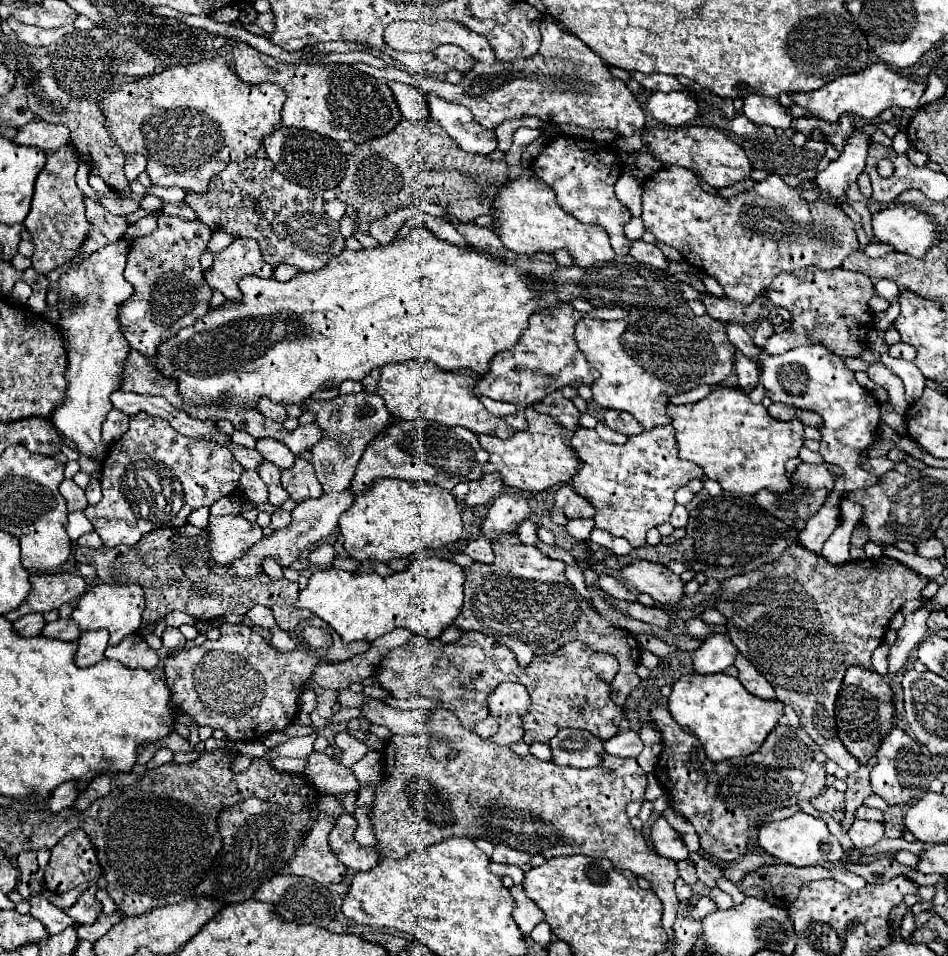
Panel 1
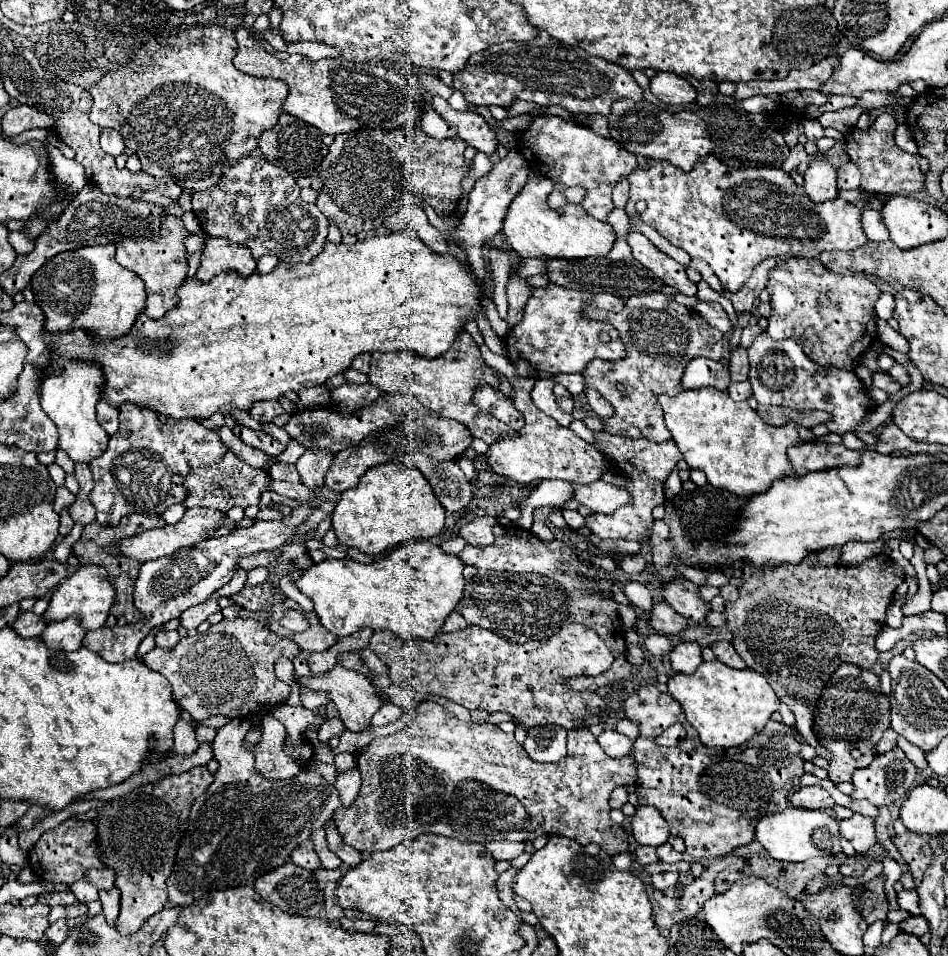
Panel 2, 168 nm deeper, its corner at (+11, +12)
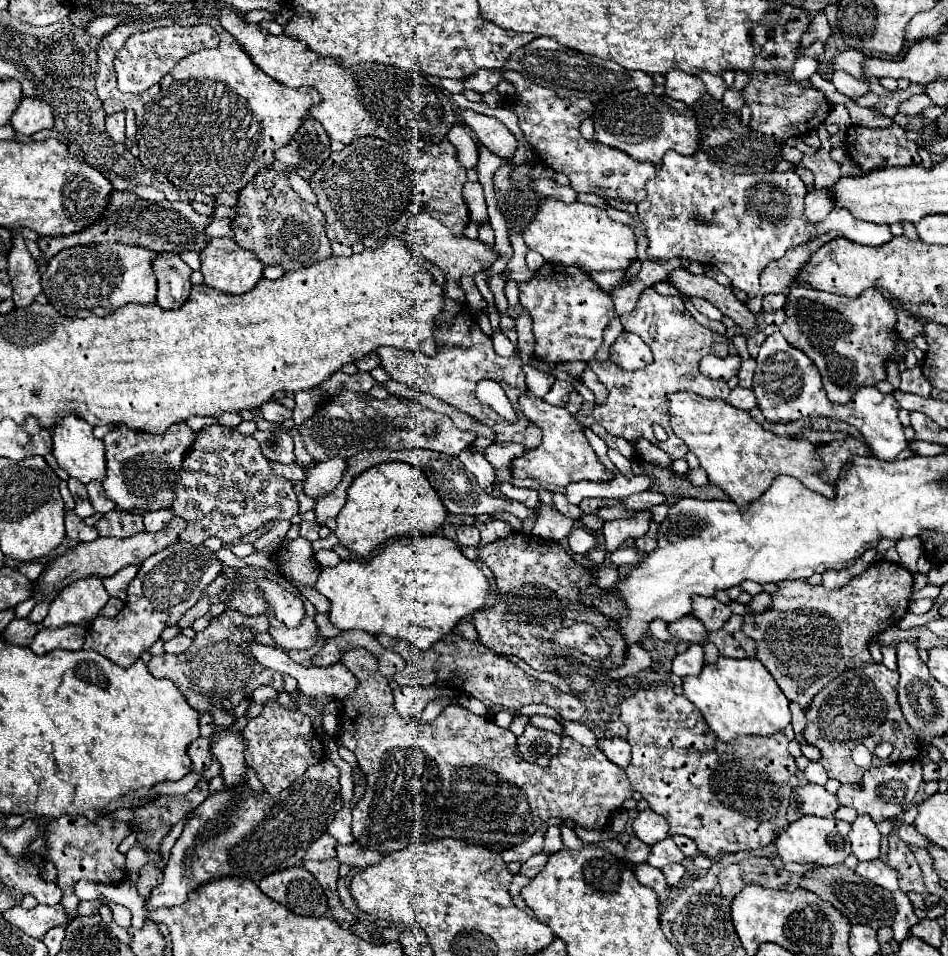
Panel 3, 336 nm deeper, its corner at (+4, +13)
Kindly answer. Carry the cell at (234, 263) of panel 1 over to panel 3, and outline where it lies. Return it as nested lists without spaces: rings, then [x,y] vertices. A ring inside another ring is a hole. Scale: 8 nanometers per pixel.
[[[214,238],[200,252],[200,258],[202,258],[204,284],[218,288],[226,294],[244,294],[244,292],[252,290],[258,284],[258,280],[262,278],[262,272],[264,272],[264,264],[256,258],[256,254],[250,252],[250,250],[244,250],[232,238]]]

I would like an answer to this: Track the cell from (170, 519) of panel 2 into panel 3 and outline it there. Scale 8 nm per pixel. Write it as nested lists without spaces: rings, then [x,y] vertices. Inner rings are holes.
[[[156,510],[156,512],[146,512],[144,514],[144,526],[148,532],[158,532],[166,528],[166,524],[174,518],[174,512],[168,510]]]

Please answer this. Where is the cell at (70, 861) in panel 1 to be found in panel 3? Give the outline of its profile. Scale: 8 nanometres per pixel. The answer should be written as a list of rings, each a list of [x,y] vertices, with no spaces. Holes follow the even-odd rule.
[[[60,816],[52,818],[44,830],[44,858],[50,860],[58,870],[56,884],[64,892],[62,906],[70,916],[76,916],[78,898],[74,896],[74,882],[90,880],[100,884],[118,884],[126,878],[124,856],[118,852],[118,844],[130,834],[126,822],[118,822],[110,816],[98,816],[94,822],[82,816]]]

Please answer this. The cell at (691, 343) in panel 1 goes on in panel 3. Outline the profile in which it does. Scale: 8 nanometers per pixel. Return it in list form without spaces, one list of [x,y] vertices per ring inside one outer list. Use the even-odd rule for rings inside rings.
[[[648,286],[640,294],[636,310],[620,316],[620,320],[622,320],[622,326],[626,332],[636,332],[650,346],[650,350],[654,354],[654,362],[648,364],[646,368],[630,372],[630,370],[616,366],[610,360],[589,361],[588,368],[594,370],[598,374],[598,378],[604,380],[606,388],[610,390],[606,404],[594,408],[592,414],[602,428],[606,428],[614,436],[626,438],[628,442],[634,442],[640,436],[652,442],[654,440],[652,422],[658,422],[668,432],[668,440],[660,442],[658,446],[664,448],[668,454],[672,454],[674,460],[686,458],[688,446],[680,438],[674,436],[670,427],[668,394],[674,394],[680,390],[692,390],[706,398],[728,400],[730,388],[724,388],[724,382],[706,378],[698,370],[700,358],[706,354],[714,354],[716,344],[720,344],[720,342],[726,344],[726,336],[722,338],[722,334],[712,332],[710,328],[696,322],[696,318],[686,310],[680,296],[662,296],[652,286]]]

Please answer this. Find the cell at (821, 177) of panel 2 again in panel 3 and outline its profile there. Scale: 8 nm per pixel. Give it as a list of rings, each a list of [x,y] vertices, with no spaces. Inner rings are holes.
[[[822,188],[822,190],[812,190],[806,194],[806,218],[810,222],[820,222],[828,216],[828,212],[834,208],[834,196],[828,188]]]

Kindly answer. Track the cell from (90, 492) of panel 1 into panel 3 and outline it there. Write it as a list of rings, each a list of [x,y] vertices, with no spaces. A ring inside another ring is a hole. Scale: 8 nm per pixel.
[[[88,576],[72,582],[50,604],[50,612],[44,618],[44,626],[64,626],[64,624],[80,624],[82,620],[90,620],[100,614],[104,604],[110,600],[102,578]]]

